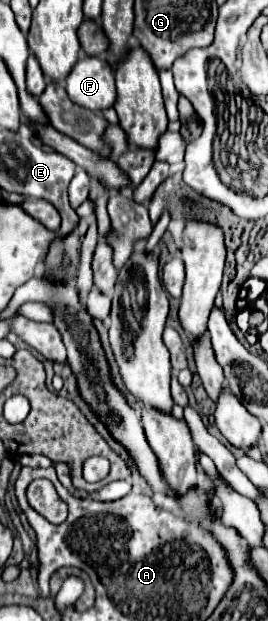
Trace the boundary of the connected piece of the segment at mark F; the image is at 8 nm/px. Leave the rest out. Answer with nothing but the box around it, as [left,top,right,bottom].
[66,53,116,111]

